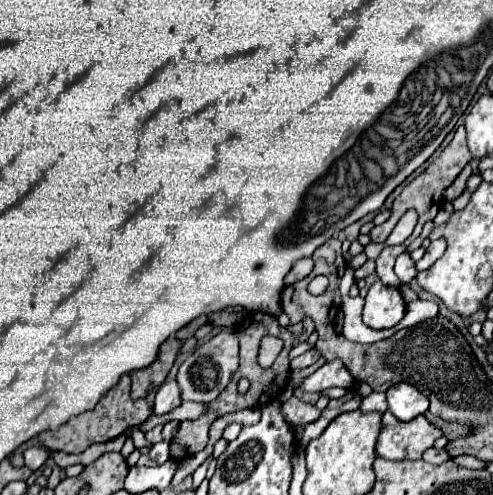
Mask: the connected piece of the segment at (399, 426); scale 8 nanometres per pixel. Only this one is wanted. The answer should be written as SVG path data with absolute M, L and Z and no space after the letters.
M389 410L383 414L383 430L377 440L377 454L385 460L419 460L443 432L417 416L411 422L399 422Z

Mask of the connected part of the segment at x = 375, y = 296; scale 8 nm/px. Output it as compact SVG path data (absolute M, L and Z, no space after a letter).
M375 282L365 298L363 306L363 322L369 328L393 328L405 316L405 300L399 288L385 286L383 282Z

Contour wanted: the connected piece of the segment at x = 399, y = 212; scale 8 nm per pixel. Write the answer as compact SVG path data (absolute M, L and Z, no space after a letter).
M461 126L461 128L457 128L457 132L455 132L451 144L449 144L449 146L447 146L429 166L427 166L427 170L425 170L423 174L419 174L409 186L403 188L403 192L401 192L401 194L397 196L397 200L393 202L391 218L389 218L385 224L375 226L375 228L371 230L369 233L371 240L376 243L385 242L387 236L391 234L393 226L399 222L399 218L401 218L409 208L415 208L415 210L419 212L419 222L417 222L417 234L419 234L421 228L423 228L423 224L435 218L435 214L439 212L439 208L441 208L441 204L443 204L443 200L441 200L441 198L443 198L443 192L451 186L451 182L457 178L457 174L463 170L463 166L465 166L471 158L473 158L473 156L471 156L471 152L469 152L467 140L465 140L465 128Z

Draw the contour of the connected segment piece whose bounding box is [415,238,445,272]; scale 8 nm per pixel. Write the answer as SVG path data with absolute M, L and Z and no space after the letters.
M443 238L433 240L433 242L429 244L429 248L425 250L425 256L415 264L415 266L417 266L417 270L421 272L421 270L431 268L431 266L433 266L441 256L443 256L443 252L445 252L445 240L443 240Z

